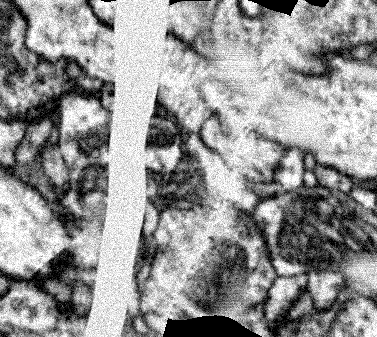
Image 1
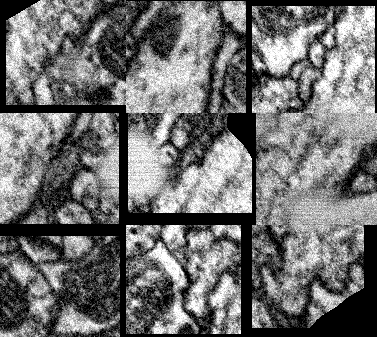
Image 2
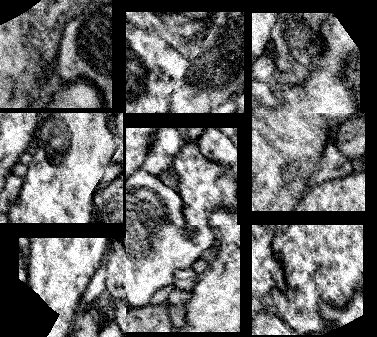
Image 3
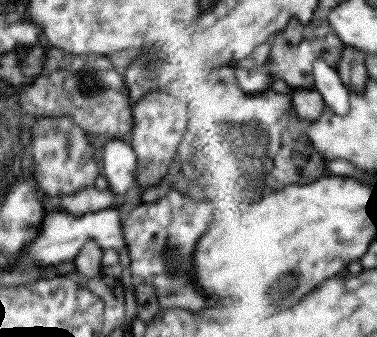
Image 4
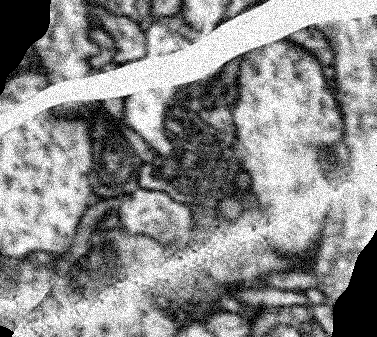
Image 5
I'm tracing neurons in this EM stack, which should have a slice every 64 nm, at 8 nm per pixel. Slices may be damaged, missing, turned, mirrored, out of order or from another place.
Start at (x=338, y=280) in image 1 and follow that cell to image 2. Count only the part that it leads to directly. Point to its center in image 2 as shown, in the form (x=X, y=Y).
(x=76, y=243)

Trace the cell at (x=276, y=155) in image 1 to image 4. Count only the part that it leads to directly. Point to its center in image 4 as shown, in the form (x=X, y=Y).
(x=157, y=121)

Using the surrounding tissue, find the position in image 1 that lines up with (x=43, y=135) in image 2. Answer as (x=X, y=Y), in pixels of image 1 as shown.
(x=1, y=189)

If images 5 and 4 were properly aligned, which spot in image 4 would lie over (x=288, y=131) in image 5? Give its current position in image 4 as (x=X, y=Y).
(x=288, y=242)

